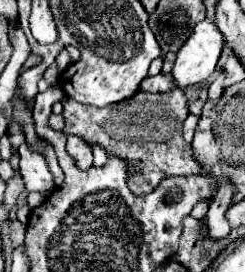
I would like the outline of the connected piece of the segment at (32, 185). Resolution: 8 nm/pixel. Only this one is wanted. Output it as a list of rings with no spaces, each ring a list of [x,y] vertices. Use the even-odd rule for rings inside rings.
[[[27,144],[19,146],[19,156],[21,156],[19,170],[21,170],[21,176],[25,180],[25,190],[39,192],[43,196],[49,194],[55,188],[55,182],[53,182],[49,168],[47,168],[45,158],[41,154],[29,152]]]

